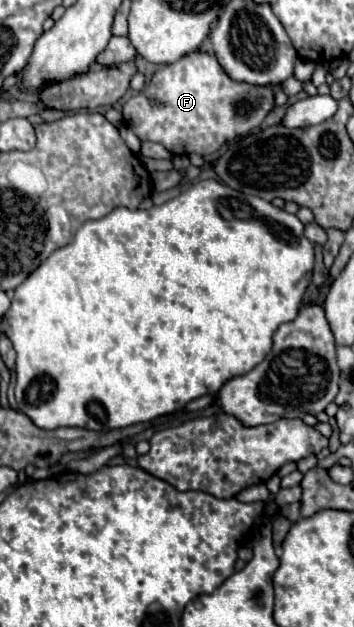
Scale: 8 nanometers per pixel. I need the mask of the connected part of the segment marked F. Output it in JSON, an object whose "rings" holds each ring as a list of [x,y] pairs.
{"rings":[[[190,52],[178,62],[160,68],[150,84],[124,104],[124,120],[140,140],[158,142],[172,154],[196,152],[208,156],[224,142],[242,138],[260,126],[272,108],[272,88],[234,82],[224,74],[214,54]]]}

